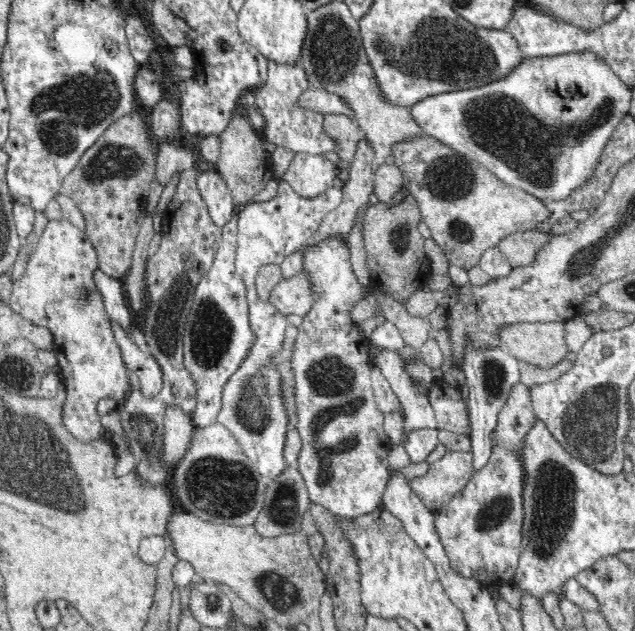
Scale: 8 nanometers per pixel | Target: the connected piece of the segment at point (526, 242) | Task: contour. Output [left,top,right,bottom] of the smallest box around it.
[497,230,551,266]

